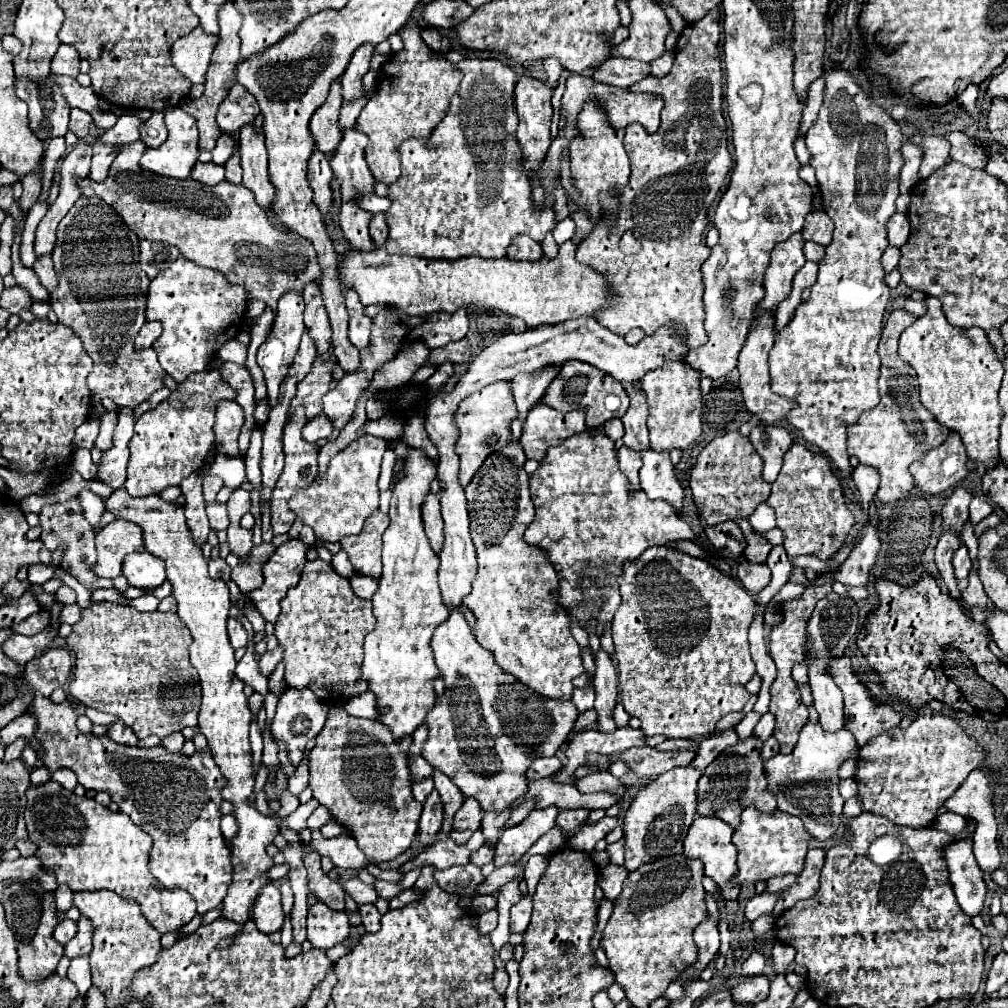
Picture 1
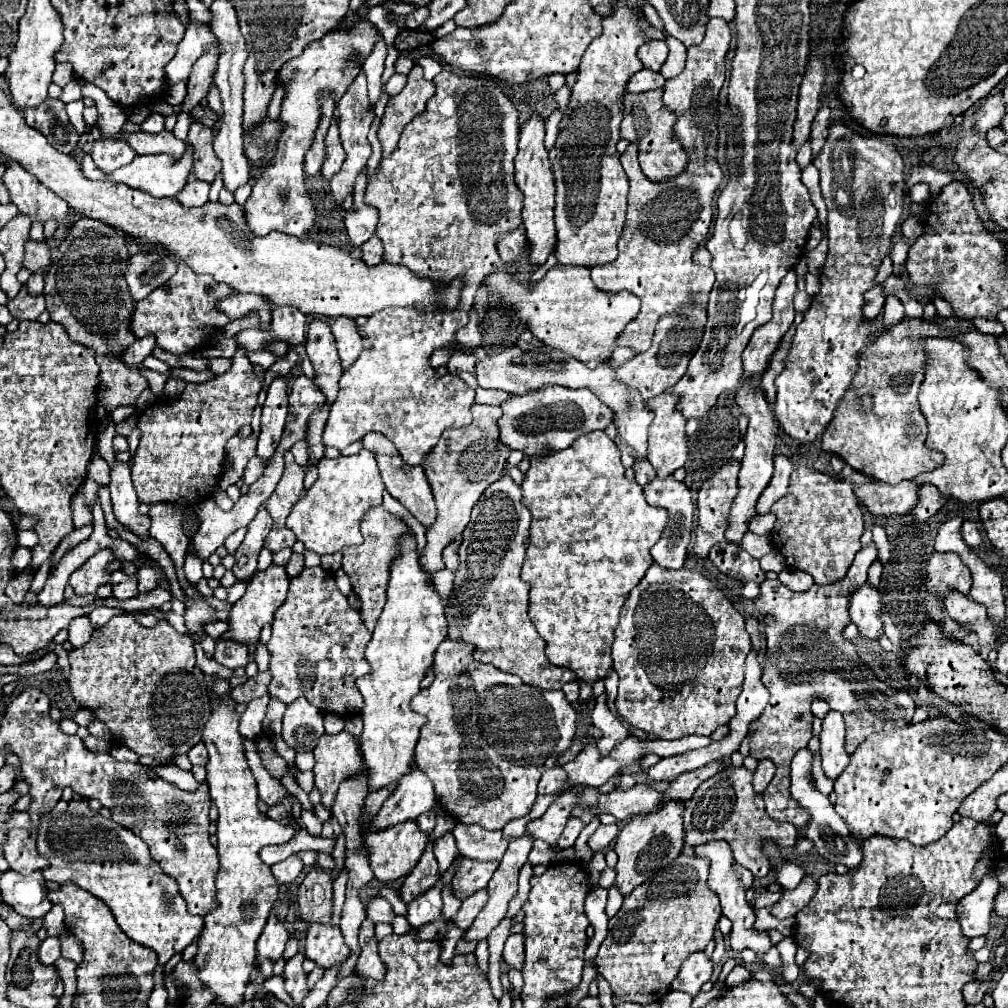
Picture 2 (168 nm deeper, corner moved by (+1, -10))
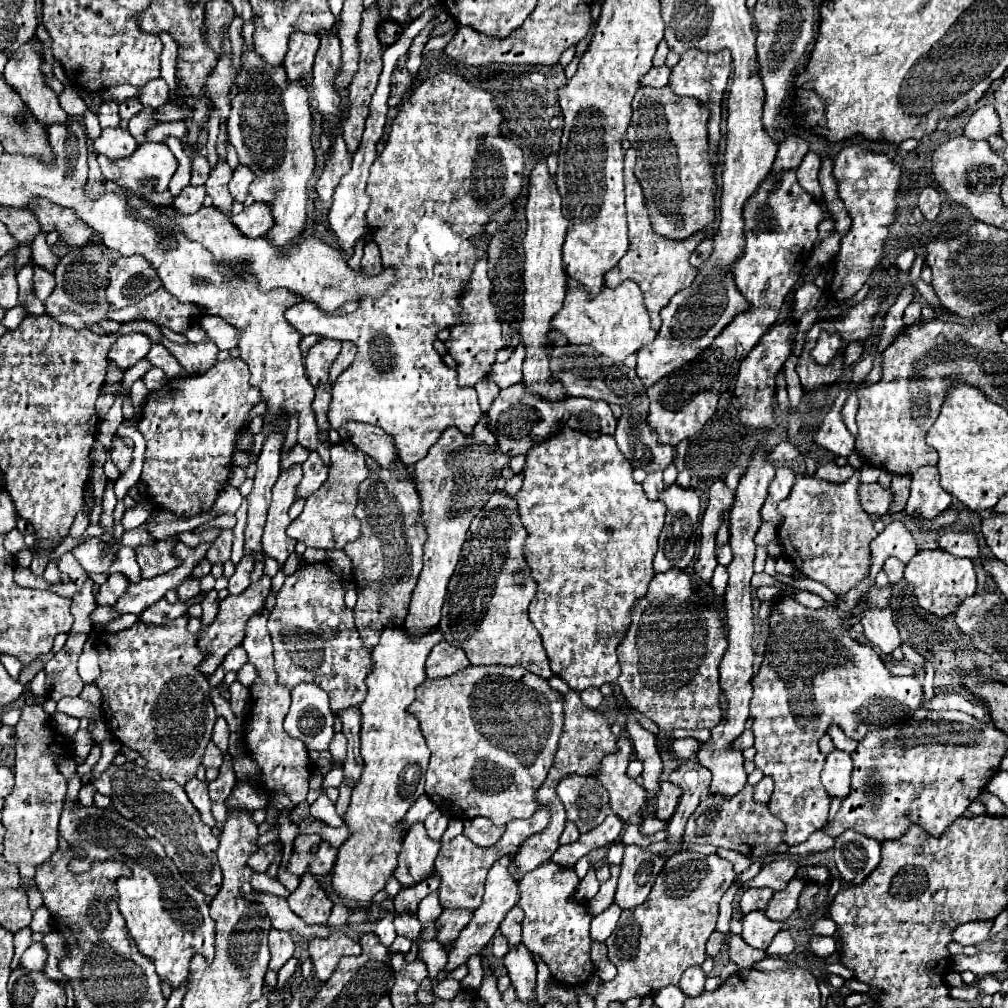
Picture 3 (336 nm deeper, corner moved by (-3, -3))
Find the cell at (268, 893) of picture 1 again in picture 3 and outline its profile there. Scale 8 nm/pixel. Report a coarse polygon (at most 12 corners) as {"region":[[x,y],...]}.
{"region":[[270,928],[268,946],[272,970],[280,970],[294,954],[286,930]]}

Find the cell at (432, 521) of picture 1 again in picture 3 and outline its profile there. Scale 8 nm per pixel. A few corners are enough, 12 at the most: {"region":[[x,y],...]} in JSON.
{"region":[[346,422],[338,434],[390,472],[406,468],[394,438],[370,424]]}

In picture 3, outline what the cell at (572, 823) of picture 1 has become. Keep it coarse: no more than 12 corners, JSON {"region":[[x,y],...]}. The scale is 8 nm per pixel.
{"region":[[566,822],[560,836],[560,844],[578,840],[576,824]]}

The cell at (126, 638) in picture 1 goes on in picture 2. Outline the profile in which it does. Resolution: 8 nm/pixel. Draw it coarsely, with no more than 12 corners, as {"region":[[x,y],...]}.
{"region":[[112,617],[70,691],[116,743],[168,763],[210,717],[194,641]]}

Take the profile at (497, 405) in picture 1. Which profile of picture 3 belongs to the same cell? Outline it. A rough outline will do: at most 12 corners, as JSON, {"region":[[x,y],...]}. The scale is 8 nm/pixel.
{"region":[[482,414],[414,464],[428,540],[410,634],[438,626],[468,526],[510,456]]}

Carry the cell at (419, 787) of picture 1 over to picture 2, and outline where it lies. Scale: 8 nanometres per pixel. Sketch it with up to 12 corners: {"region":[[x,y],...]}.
{"region":[[424,813],[416,819],[422,833],[432,833],[436,815]]}

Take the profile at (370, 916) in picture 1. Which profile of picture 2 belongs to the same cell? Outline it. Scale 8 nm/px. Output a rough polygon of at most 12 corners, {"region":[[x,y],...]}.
{"region":[[366,919],[360,929],[362,953],[354,975],[382,981],[386,965],[378,955],[374,923]]}

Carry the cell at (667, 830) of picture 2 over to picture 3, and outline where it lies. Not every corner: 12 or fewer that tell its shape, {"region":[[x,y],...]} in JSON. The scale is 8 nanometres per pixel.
{"region":[[628,844],[614,902],[640,906],[666,858]]}

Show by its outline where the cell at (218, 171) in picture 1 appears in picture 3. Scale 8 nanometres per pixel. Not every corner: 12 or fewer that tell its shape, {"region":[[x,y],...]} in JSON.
{"region":[[186,186],[174,206],[194,214],[206,198],[206,186]]}

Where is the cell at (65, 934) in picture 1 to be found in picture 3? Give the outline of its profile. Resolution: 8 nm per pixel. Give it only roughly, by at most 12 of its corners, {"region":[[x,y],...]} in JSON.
{"region":[[34,942],[20,958],[26,970],[42,970],[48,950]]}

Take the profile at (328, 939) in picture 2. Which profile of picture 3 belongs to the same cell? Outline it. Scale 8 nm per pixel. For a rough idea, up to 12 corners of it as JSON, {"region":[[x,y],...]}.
{"region":[[330,928],[312,938],[308,952],[316,978],[326,982],[344,956],[360,956],[360,944]]}

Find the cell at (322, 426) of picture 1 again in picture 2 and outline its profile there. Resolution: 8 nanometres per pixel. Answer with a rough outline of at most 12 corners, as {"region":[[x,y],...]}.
{"region":[[306,441],[292,447],[292,455],[298,465],[308,463]]}

